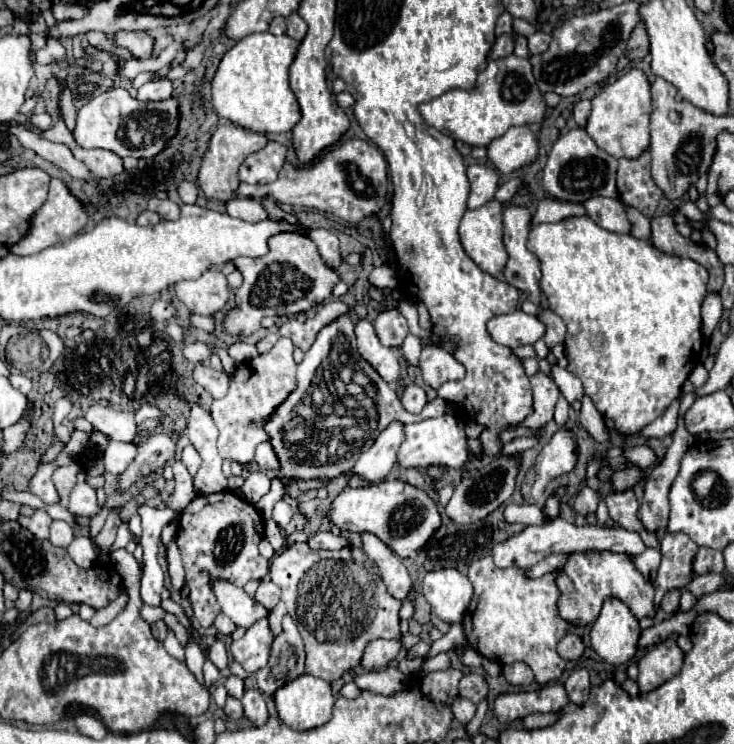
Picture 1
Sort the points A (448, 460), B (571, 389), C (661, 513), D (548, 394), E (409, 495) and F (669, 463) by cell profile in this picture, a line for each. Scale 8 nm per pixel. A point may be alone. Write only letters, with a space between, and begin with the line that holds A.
A
B
C F
D
E

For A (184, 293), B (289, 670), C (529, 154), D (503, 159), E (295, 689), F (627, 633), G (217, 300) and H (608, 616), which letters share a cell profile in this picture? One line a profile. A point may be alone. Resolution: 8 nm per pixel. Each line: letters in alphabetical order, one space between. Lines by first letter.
A G
B
C D
E
F H

